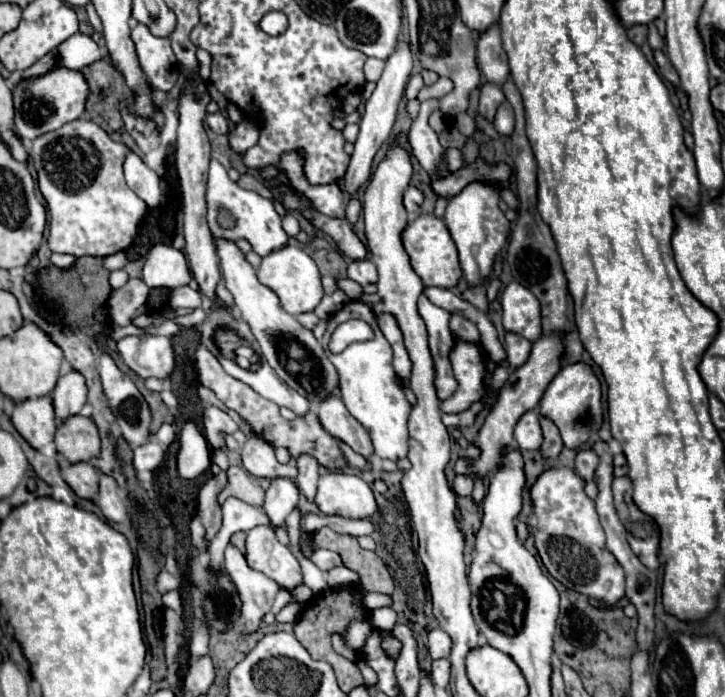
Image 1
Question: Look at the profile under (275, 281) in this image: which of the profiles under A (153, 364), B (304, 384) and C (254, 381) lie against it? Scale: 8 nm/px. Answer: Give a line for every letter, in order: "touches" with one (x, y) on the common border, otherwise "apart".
A: apart
B: touches (275, 294)
C: apart

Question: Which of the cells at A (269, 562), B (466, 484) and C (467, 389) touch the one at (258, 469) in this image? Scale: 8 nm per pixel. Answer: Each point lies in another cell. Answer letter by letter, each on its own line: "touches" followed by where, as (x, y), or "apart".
A: apart
B: apart
C: apart

